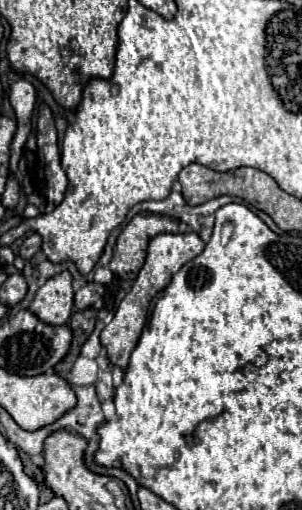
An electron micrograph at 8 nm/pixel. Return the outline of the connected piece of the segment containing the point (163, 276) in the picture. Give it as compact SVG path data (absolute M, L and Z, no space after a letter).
M184 232L184 234L158 234L150 240L148 244L148 256L146 256L146 262L132 286L132 290L126 294L126 298L120 302L118 310L116 310L116 316L114 320L102 330L100 334L100 340L102 344L106 346L108 350L108 358L112 364L116 366L122 366L126 368L128 366L128 360L130 360L130 354L140 338L140 332L144 328L144 322L146 322L146 314L148 314L148 306L152 302L152 298L162 292L172 276L192 258L196 258L202 250L204 250L204 242L202 238L196 234L196 232Z

